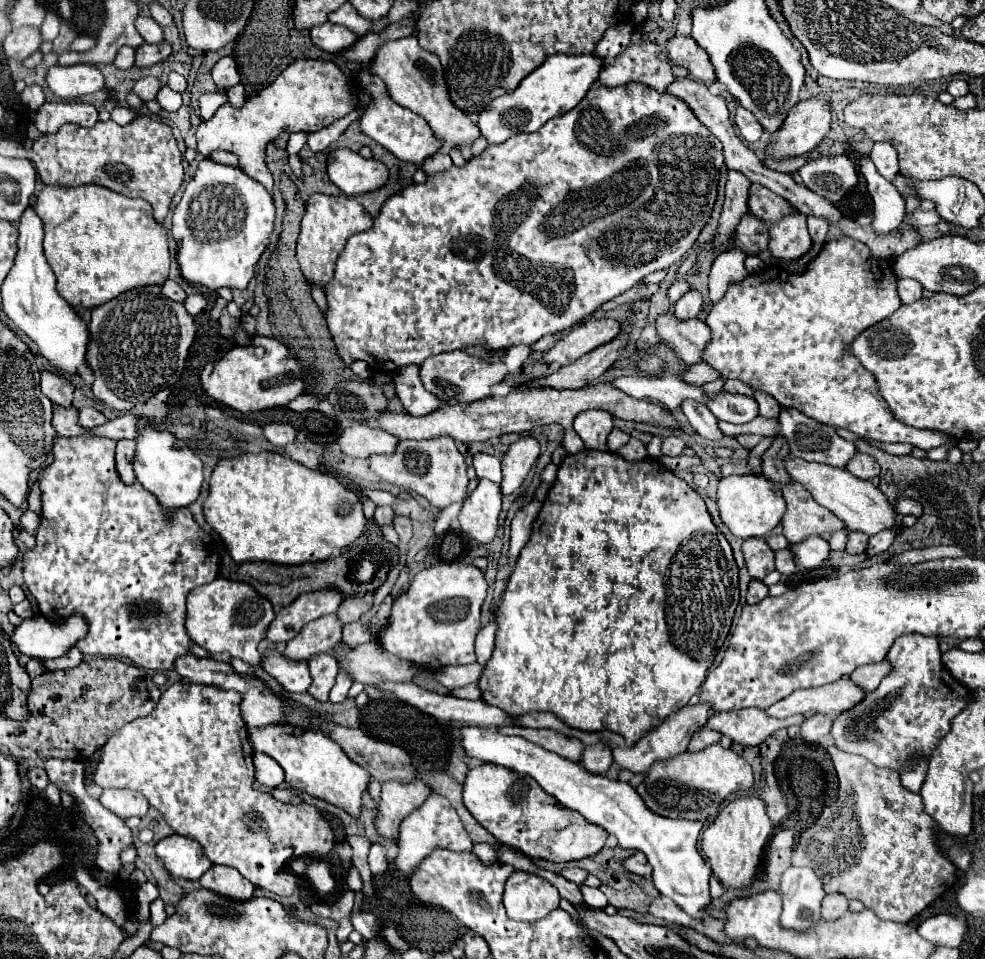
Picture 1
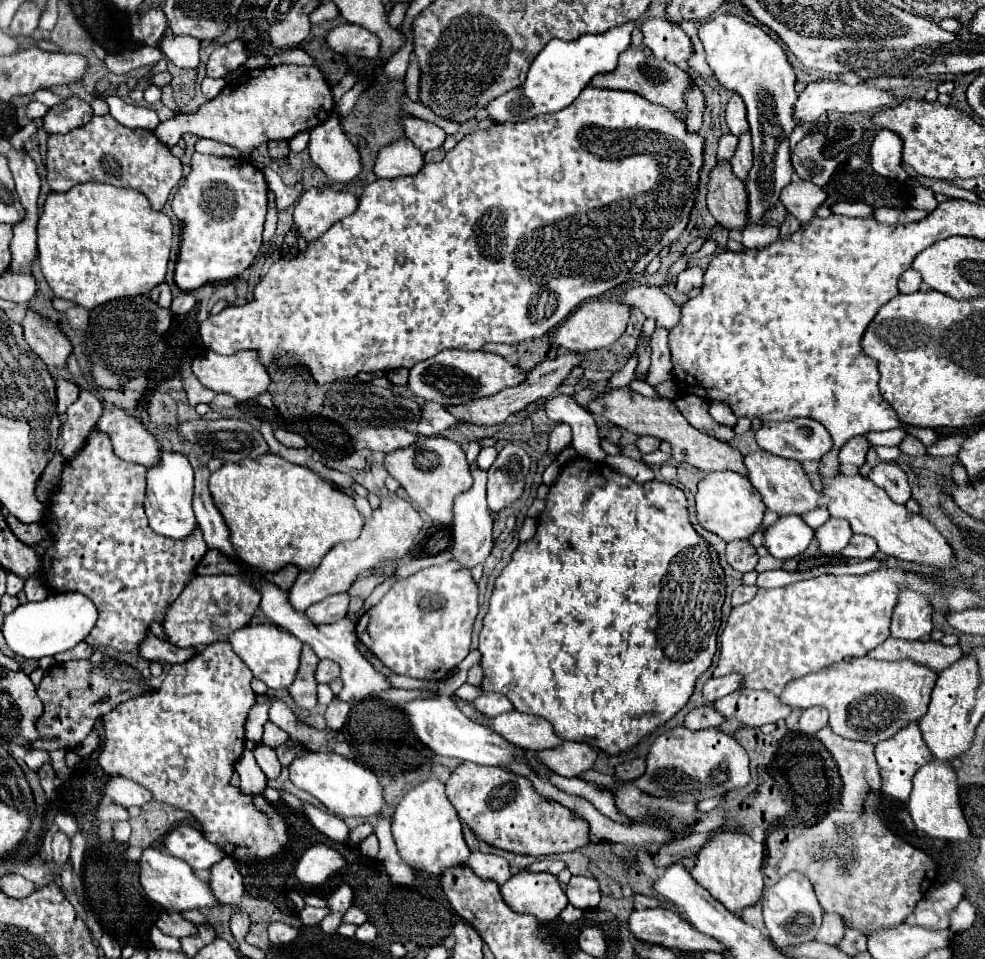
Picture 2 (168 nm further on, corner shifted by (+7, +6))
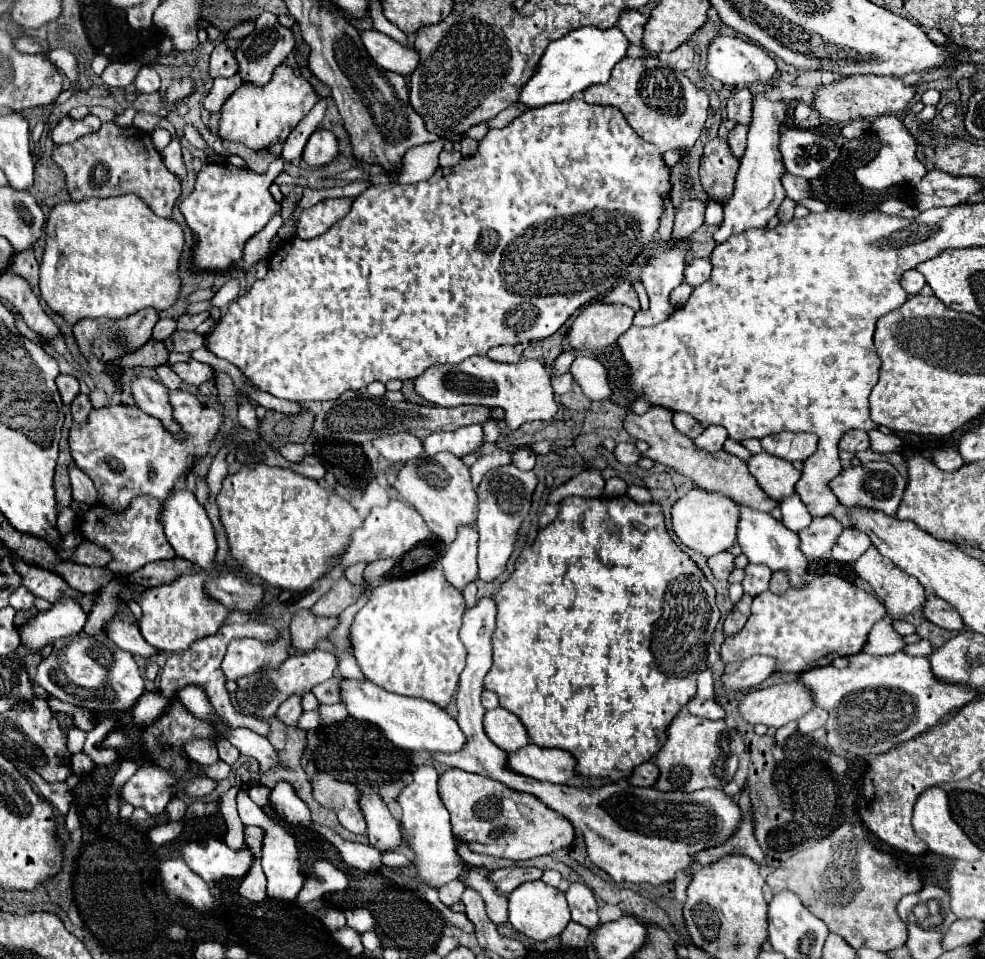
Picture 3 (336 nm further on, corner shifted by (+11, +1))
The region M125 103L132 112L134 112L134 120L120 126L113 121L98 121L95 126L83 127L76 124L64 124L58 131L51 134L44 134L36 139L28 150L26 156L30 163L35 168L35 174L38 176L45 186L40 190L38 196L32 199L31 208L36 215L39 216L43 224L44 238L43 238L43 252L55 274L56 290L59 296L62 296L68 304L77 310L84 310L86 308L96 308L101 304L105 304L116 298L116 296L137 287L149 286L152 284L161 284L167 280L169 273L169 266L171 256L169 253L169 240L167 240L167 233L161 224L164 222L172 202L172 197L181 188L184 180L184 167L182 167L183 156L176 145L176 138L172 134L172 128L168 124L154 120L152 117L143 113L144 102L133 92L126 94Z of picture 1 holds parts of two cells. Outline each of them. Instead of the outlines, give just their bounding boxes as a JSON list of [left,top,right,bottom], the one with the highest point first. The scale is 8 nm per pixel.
[[26,92,184,224],[31,184,171,309]]

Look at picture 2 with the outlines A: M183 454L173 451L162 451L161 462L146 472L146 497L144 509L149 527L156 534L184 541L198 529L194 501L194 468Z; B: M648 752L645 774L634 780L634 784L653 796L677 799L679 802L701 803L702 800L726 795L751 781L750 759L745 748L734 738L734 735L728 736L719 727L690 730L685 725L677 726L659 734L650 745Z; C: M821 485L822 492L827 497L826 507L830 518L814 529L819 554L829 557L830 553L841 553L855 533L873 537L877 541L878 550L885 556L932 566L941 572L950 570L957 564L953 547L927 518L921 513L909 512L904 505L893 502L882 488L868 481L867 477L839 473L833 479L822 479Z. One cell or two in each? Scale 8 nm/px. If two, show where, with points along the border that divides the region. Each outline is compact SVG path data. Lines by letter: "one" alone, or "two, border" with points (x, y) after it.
A: one
B: one
C: two, border (830, 517), (843, 518), (854, 532)

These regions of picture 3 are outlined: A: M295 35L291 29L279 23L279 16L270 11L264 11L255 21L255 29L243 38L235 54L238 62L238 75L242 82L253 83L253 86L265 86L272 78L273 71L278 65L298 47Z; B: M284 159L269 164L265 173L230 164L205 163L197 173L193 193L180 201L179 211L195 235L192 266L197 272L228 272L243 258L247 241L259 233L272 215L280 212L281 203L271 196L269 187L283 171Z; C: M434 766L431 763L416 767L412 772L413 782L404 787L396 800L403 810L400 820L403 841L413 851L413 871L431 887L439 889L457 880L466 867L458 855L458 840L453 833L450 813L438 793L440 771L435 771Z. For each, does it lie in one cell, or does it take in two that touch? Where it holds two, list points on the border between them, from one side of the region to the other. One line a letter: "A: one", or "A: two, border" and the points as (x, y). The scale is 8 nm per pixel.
A: one
B: one
C: one

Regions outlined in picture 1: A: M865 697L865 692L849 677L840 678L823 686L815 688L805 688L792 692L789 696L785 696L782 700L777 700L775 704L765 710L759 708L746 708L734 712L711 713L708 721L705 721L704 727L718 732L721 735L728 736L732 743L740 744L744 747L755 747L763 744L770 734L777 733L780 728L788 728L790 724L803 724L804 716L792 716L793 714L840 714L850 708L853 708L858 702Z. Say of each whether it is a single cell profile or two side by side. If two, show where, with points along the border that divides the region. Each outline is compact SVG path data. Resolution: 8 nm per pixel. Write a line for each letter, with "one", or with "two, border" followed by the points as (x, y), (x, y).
A: two, border (766, 711), (768, 715), (776, 718), (791, 716)

